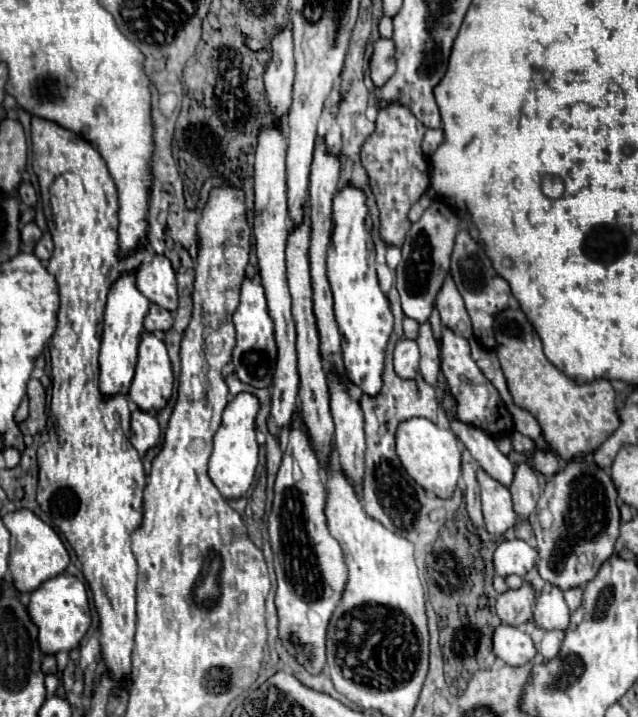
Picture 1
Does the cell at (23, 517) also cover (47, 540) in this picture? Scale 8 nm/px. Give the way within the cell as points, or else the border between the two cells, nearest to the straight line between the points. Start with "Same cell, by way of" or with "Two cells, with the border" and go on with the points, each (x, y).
Same cell, by way of (37, 530)

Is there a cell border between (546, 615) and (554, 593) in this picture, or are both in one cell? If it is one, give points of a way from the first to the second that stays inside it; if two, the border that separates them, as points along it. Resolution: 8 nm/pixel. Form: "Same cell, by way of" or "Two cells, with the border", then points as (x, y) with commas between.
Same cell, by way of (548, 613)

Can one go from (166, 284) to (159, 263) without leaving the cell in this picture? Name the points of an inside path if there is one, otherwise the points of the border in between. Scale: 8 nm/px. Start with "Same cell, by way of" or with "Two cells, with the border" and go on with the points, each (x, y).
Same cell, by way of (159, 273)

